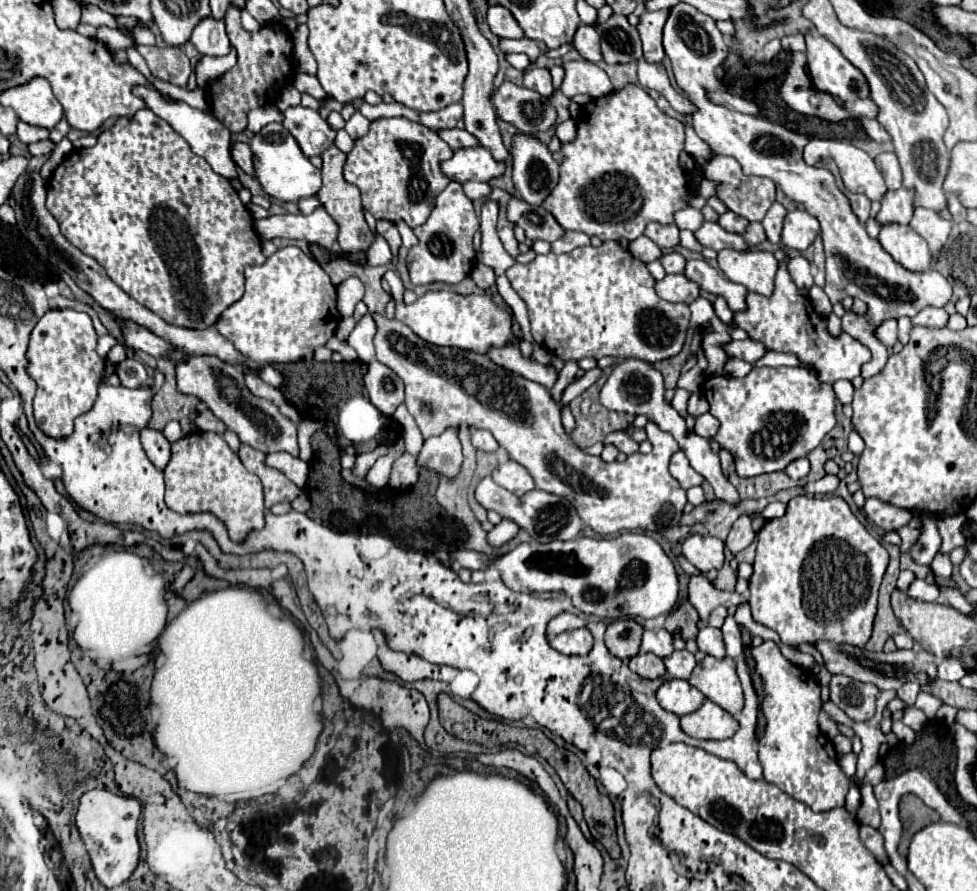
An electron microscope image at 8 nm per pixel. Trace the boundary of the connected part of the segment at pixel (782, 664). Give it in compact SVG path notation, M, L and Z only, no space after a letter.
M763 641L759 647L751 649L751 655L757 663L755 671L763 679L761 711L767 719L767 727L765 735L759 739L759 761L765 781L777 785L793 799L803 801L813 811L843 807L849 779L839 769L831 739L819 731L817 715L821 697L815 677L787 661L775 641Z

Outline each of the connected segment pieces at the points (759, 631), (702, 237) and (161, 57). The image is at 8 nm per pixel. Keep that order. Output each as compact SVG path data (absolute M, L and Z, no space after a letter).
M748 603L741 604L737 607L735 621L737 621L741 627L745 627L751 635L759 635L761 639L773 639L773 635L775 635L771 629L763 627L761 623L757 623L757 621L753 619Z
M703 221L703 225L697 231L693 231L693 235L703 247L711 247L715 251L721 251L725 247L727 249L747 249L741 235L729 233L723 227L719 227L717 223L711 223L711 221Z
M135 43L135 49L143 55L151 73L157 79L185 87L187 77L191 75L193 69L191 69L189 59L185 57L185 53L181 53L179 47L165 47L157 51L157 47L143 47Z

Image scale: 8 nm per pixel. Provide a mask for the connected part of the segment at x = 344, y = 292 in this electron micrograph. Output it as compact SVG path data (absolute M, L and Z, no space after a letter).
M350 277L345 279L337 291L337 307L339 307L339 313L343 317L349 317L353 315L353 309L355 305L363 299L365 288L363 283L355 278Z

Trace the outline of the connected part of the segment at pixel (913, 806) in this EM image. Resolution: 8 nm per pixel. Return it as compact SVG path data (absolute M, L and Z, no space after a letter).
M903 795L899 801L899 817L903 823L903 835L899 843L901 857L907 857L907 847L911 837L931 823L931 809L915 795Z

